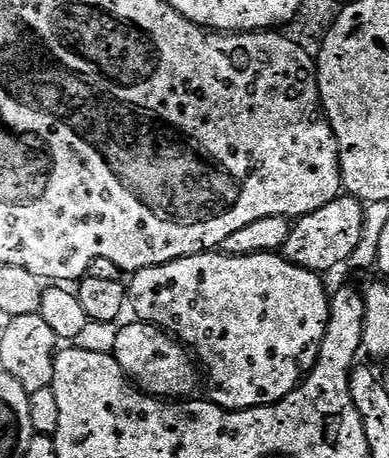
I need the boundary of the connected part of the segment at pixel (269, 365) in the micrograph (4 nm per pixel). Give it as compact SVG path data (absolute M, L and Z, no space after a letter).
M222 250L202 252L196 256L177 258L168 264L146 268L134 273L129 280L129 308L135 311L140 321L145 324L155 324L164 332L176 337L180 344L186 346L197 357L198 363L207 367L207 392L212 404L228 408L231 412L240 412L250 408L260 408L266 404L276 404L289 393L296 391L303 380L303 375L310 373L318 357L322 338L326 334L327 320L330 318L329 289L323 285L324 277L318 272L310 272L293 262L279 252L258 252L248 256L228 256Z

